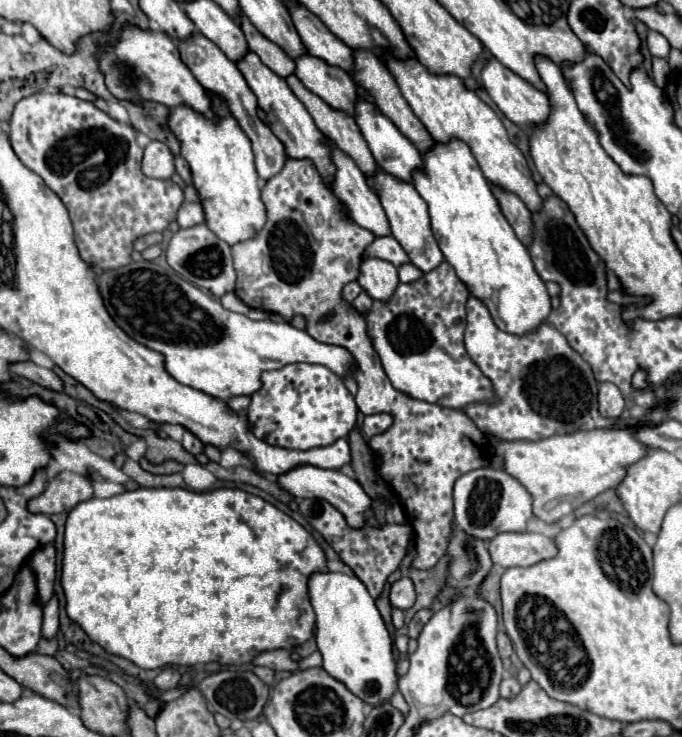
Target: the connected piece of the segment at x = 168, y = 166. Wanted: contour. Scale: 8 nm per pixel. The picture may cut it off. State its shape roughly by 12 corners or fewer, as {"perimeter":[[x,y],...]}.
{"perimeter":[[150,141],[142,171],[154,179],[174,175],[174,155],[166,143]]}

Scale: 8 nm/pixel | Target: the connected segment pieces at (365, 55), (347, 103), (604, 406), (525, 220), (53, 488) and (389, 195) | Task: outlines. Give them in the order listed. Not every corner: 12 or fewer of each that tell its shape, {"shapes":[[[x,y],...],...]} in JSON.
{"shapes":[[[354,51],[354,81],[374,95],[424,155],[432,137],[370,51]],[[312,55],[296,77],[332,109],[356,117],[354,81]],[[600,383],[600,415],[616,419],[624,397],[614,383]],[[492,187],[516,237],[528,247],[532,213],[514,193]],[[62,471],[28,503],[34,513],[70,511],[94,495],[86,475]],[[368,179],[392,237],[428,273],[444,255],[412,183]]]}

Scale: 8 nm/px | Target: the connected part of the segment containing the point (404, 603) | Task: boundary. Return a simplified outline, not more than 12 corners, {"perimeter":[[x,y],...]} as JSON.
{"perimeter":[[408,577],[396,581],[390,589],[394,609],[410,609],[416,593]]}

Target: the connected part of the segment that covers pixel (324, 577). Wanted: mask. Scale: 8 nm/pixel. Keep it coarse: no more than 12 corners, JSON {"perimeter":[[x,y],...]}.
{"perimeter":[[308,581],[324,671],[372,709],[400,675],[364,583]]}

